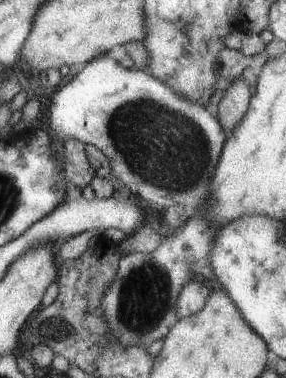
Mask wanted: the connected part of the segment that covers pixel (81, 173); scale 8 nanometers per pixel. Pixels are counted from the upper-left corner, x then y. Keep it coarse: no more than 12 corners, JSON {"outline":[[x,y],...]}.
{"outline":[[79,139],[64,142],[65,180],[83,188],[95,171]]}

